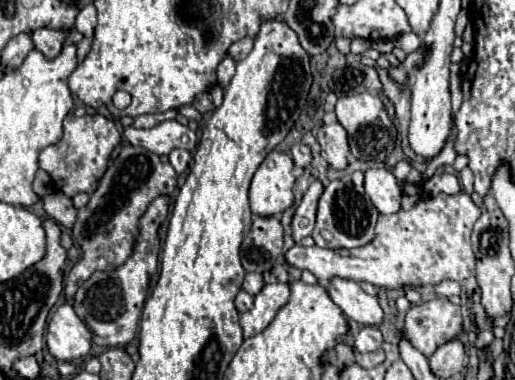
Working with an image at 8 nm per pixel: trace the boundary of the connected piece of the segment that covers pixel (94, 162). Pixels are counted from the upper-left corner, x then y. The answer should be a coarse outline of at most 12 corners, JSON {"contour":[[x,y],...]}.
{"contour":[[68,114],[40,168],[66,196],[92,194],[120,132]]}

